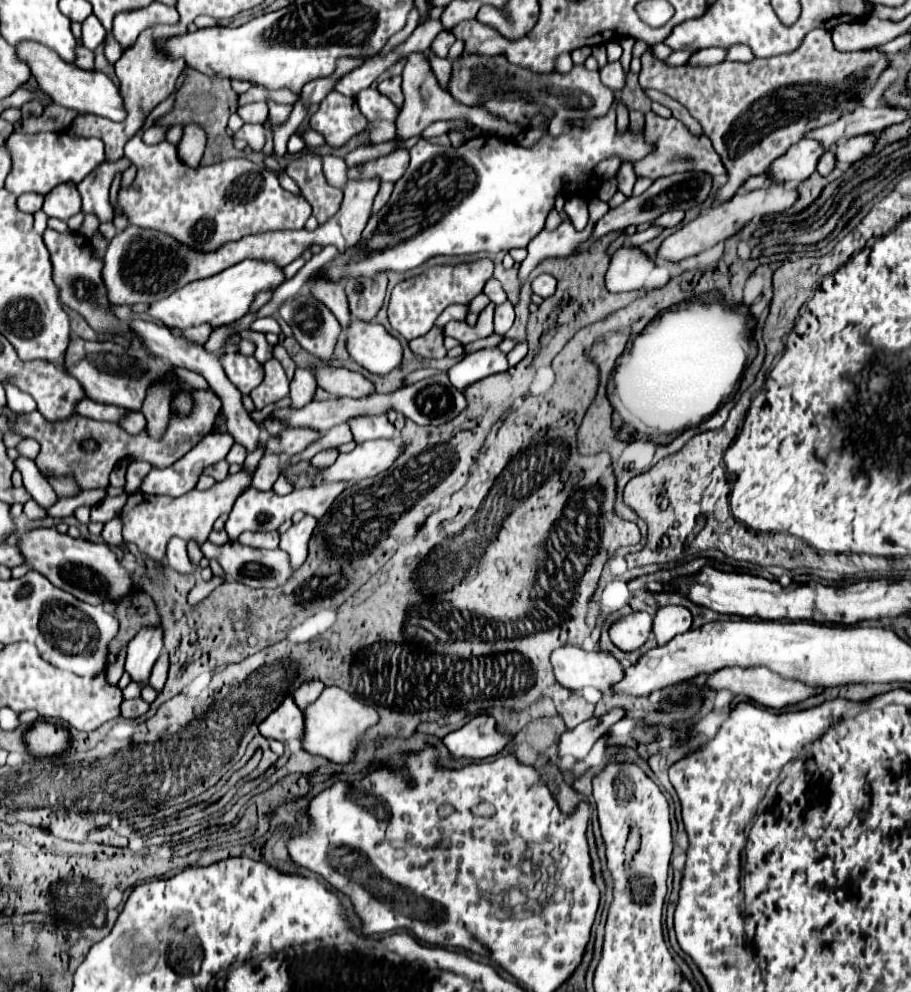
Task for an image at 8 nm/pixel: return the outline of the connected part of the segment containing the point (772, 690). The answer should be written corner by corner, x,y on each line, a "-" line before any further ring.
724,668
724,670
716,670
714,674
708,676
708,688
712,688
712,690
728,690
732,694
748,696
754,702
758,702
762,706
768,706
768,708
774,708
774,710
780,710
786,704
794,704
794,702
806,700
806,698
822,692
822,690
810,688
810,686
806,686
802,682
780,678
778,674
774,674
774,672
766,670
766,668
746,668
746,670
742,670
742,668

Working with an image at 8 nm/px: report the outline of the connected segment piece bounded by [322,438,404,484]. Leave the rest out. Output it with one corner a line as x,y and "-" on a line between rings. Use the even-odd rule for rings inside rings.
398,438
362,442
352,452
340,454
338,460
322,472
322,484
336,480
348,480
354,484
358,480
376,476
388,470
402,452
404,444

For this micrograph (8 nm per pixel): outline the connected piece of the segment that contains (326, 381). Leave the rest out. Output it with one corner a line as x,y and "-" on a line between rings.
318,366
310,368
316,384
334,396
348,396
348,398
364,398
372,392
372,384
358,372
350,372
346,368
330,368

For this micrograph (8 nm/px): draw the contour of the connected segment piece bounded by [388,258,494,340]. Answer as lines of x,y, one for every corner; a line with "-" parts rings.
480,258
456,266
432,266
414,278
398,282
390,294
390,304
388,304
390,326
406,340
424,336
434,326
438,314
446,306
468,304
474,296
478,296
484,290
484,284
492,278
492,272
494,272
494,262
490,258

